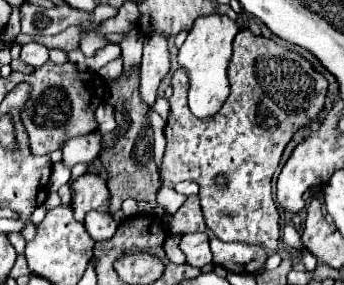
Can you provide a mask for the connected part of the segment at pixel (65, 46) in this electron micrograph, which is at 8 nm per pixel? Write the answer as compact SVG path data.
M69 27L65 29L61 35L55 37L45 37L45 39L37 39L39 43L43 43L47 49L61 49L61 51L73 51L77 49L77 43L81 39L81 33L77 27Z

